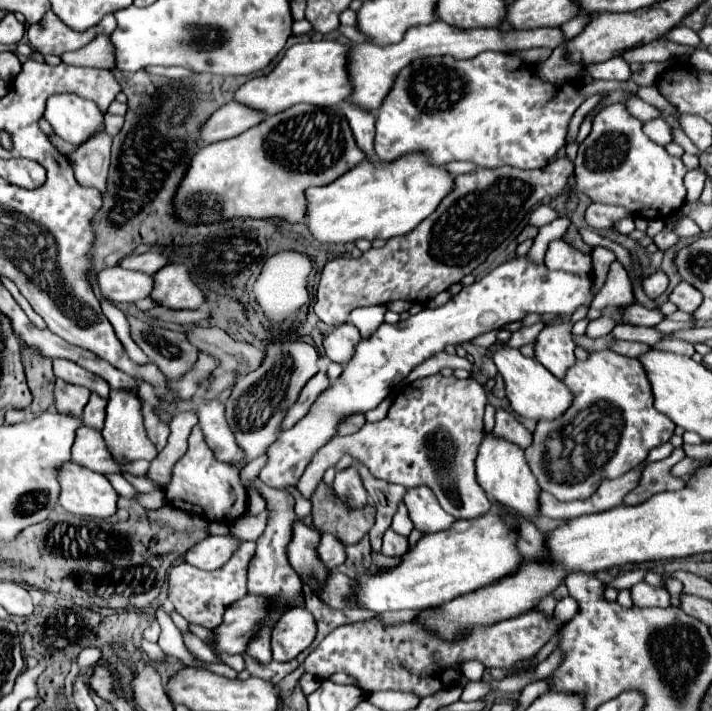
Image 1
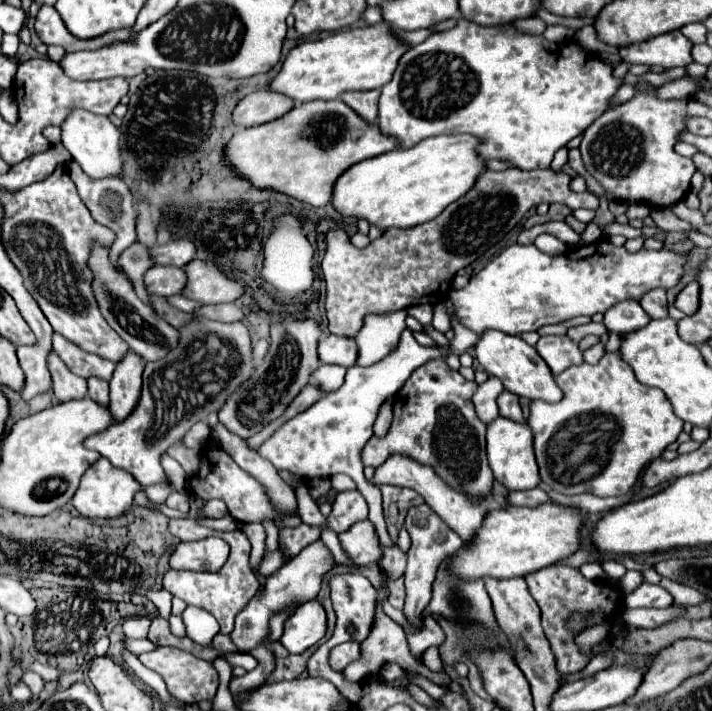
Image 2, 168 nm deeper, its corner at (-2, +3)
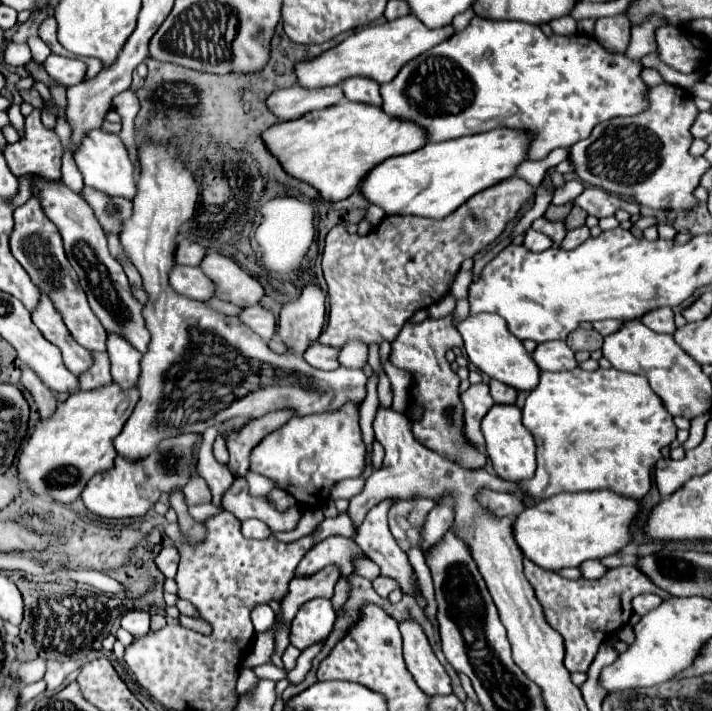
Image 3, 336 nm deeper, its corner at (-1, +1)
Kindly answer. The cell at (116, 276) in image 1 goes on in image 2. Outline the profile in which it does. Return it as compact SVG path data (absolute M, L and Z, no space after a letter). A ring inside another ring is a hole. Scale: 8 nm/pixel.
M153 266L145 274L145 286L153 294L161 296L175 296L183 292L183 286L187 284L187 276L183 268L175 266Z

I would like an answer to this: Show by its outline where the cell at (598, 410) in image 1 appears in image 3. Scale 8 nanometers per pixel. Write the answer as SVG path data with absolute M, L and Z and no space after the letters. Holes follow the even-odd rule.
M574 368L558 374L542 372L538 388L526 398L522 416L524 426L536 440L538 468L534 478L524 480L520 486L534 498L550 498L560 492L610 490L614 494L638 500L650 490L650 468L662 458L662 448L676 440L678 430L660 396L654 396L652 388L648 388L648 380L616 368L598 368L594 372Z

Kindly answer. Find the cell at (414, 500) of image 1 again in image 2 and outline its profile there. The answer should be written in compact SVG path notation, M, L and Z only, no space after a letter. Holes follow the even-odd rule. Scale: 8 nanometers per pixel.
M421 504L409 510L405 528L411 534L413 544L411 544L411 550L407 552L407 570L405 570L405 594L407 596L405 596L403 614L411 626L419 628L423 624L423 610L427 608L431 600L431 584L435 580L437 568L443 562L443 558L447 558L447 554L453 554L455 550L459 550L459 546L463 546L463 540L427 504Z

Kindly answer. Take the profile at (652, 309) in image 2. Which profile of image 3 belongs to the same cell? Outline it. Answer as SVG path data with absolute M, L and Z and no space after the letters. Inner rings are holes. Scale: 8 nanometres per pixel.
M656 308L652 312L646 312L642 318L642 324L646 324L648 328L652 328L654 332L662 332L662 334L672 334L676 330L674 326L674 314L670 308Z

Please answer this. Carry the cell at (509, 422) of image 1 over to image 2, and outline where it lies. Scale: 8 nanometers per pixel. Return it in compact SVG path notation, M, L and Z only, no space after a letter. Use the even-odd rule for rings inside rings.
M503 392L497 398L497 406L499 406L499 414L505 418L511 418L515 422L525 422L523 414L521 414L521 406L519 406L519 396L511 394L511 392Z

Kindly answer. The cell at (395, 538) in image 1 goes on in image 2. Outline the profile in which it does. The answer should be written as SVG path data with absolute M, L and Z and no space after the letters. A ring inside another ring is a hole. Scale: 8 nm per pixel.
M395 546L395 548L385 548L385 556L383 556L379 568L381 568L381 572L387 576L387 580L397 580L397 578L403 576L405 564L407 564L405 552L401 552L401 550Z

